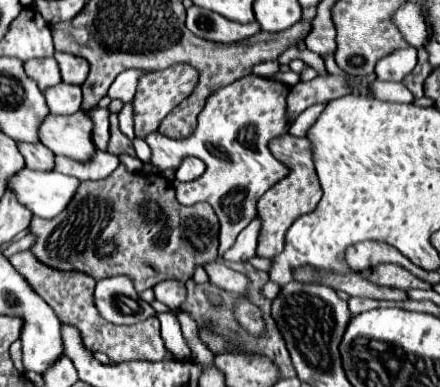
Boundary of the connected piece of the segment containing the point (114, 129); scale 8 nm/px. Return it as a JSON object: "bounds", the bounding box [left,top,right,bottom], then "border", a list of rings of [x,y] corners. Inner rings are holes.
{"bounds":[109,113,137,157],"border":[[[113,113],[111,117],[109,117],[109,121],[111,121],[111,141],[109,141],[109,153],[113,153],[113,155],[121,155],[121,153],[127,153],[127,155],[131,155],[131,157],[137,157],[135,155],[135,149],[133,149],[133,141],[119,129],[119,119],[117,119],[117,113]]]}

